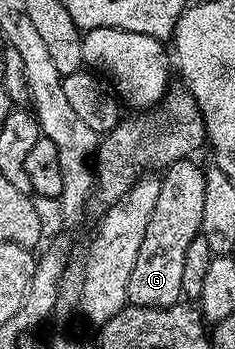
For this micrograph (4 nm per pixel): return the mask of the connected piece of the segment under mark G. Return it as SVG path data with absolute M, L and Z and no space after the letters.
M190 159L177 161L164 170L156 209L148 222L148 231L144 231L144 243L140 243L136 267L132 267L132 275L128 275L126 299L129 304L163 309L183 300L184 251L188 251L188 243L192 243L192 239L200 236L204 219L206 174L203 166L192 162Z

